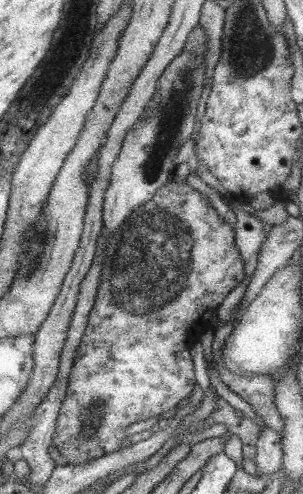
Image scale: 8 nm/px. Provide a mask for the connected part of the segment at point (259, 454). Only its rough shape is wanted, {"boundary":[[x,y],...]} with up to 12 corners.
{"boundary":[[263,426],[256,441],[259,475],[279,471],[280,435]]}

